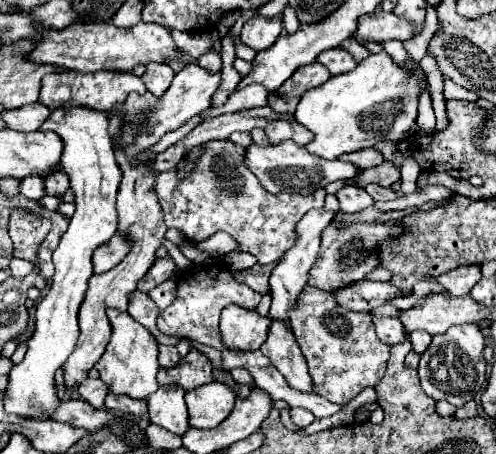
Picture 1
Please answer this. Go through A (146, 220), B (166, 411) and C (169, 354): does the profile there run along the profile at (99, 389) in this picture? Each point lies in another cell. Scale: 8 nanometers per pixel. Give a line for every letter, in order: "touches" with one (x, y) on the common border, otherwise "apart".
A: touches (81, 383)
B: apart
C: apart

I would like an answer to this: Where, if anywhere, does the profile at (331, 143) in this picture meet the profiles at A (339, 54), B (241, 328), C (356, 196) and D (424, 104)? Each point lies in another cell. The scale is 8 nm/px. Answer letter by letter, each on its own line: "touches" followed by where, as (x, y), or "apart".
A: touches (345, 72)
B: apart
C: apart
D: touches (418, 110)

